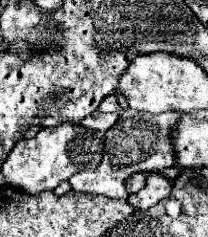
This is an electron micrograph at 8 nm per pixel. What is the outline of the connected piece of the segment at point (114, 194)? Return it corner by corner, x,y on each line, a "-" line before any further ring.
126,110
120,114
118,122
106,132
106,150
102,164
96,170
74,174
70,178
70,186
74,192
86,194
100,194
108,198
126,198
128,192
124,190
124,180
136,172
160,172
168,166
176,164
174,148
170,144
170,132
178,122
180,112
164,112
164,114
146,114
138,110

